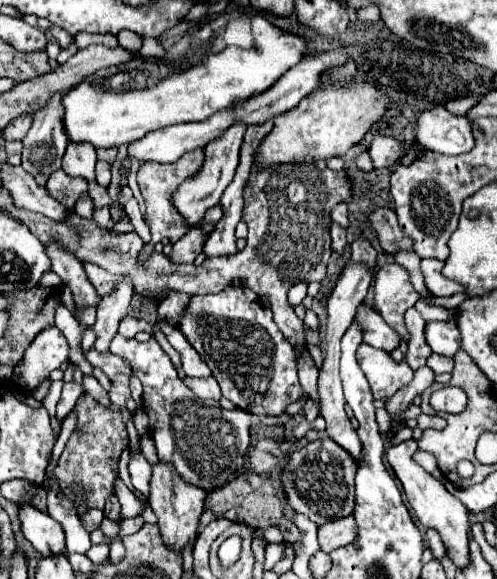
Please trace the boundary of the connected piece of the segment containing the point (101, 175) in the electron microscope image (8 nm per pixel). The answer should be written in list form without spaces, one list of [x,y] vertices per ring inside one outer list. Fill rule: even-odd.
[[[98,159],[98,163],[96,163],[96,181],[102,187],[108,187],[110,185],[110,163]]]

